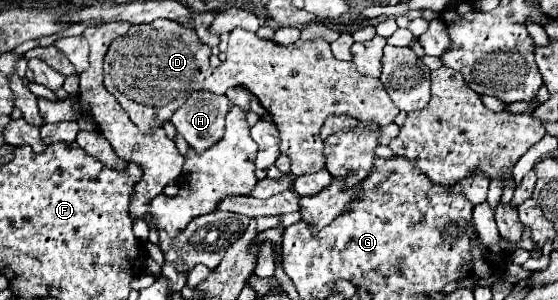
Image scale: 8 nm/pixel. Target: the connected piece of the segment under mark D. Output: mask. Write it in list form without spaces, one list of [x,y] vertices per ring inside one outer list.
[[[172,20],[132,26],[106,52],[104,86],[140,130],[162,126],[194,90],[204,88],[214,94],[226,94],[228,88],[242,86],[274,116],[280,132],[280,154],[290,158],[290,172],[296,176],[314,174],[324,168],[320,128],[328,116],[346,114],[360,122],[386,126],[398,114],[382,82],[358,74],[350,62],[336,60],[330,44],[324,40],[280,46],[258,38],[254,32],[236,28],[230,32],[224,64],[210,68],[210,56],[211,49],[200,42],[194,28]]]

